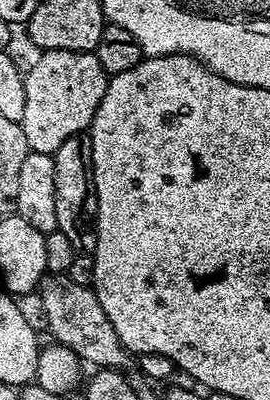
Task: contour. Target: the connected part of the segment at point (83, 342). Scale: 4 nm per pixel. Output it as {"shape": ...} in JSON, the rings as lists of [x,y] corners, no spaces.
{"shape":[[[53,275],[40,286],[39,292],[43,308],[47,310],[48,332],[53,333],[52,340],[56,344],[71,347],[71,351],[75,351],[86,366],[128,370],[131,354],[123,347],[119,335],[115,335],[111,319],[103,315],[103,307],[99,307],[97,294],[90,286],[71,283],[68,275]]]}

